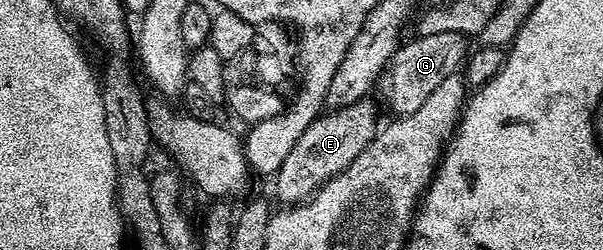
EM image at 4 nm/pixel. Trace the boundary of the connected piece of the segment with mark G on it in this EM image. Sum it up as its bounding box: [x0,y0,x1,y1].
[379,32,467,117]

